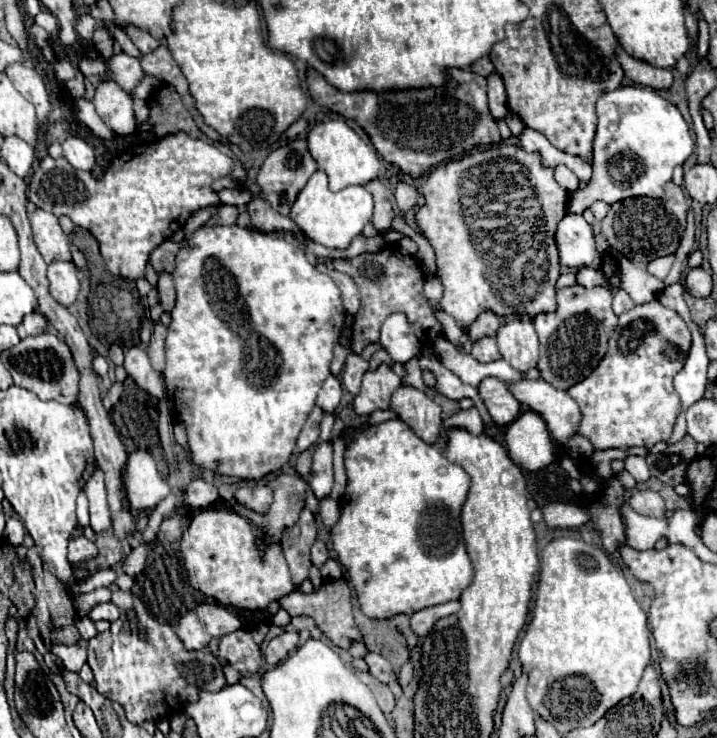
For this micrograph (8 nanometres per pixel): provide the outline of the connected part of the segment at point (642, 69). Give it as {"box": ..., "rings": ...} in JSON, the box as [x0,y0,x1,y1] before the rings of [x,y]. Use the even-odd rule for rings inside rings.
{"box":[616,44,672,90],"rings":[[[616,44],[616,56],[618,56],[618,62],[620,62],[626,78],[630,78],[632,82],[650,86],[656,90],[672,86],[672,72],[668,68],[658,68],[644,60],[636,60],[630,54],[626,54],[620,44]]]}

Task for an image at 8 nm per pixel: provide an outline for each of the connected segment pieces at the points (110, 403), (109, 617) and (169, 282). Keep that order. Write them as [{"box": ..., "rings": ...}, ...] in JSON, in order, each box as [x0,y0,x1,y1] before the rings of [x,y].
[{"box":[103,383,123,411],"rings":[[[115,383],[112,388],[109,389],[107,395],[103,399],[103,405],[107,411],[111,411],[113,407],[120,401],[123,393],[123,384]]]},{"box":[87,602,118,622],"rings":[[[104,602],[104,604],[98,604],[90,614],[87,615],[90,620],[107,620],[108,622],[114,622],[118,618],[118,608],[112,604],[112,602]]]},{"box":[158,274,176,312],"rings":[[[160,274],[158,280],[158,292],[160,292],[160,304],[166,312],[170,312],[176,304],[176,288],[174,288],[174,280],[170,274]]]}]

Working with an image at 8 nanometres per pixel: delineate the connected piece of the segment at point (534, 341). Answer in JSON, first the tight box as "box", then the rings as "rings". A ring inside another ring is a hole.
{"box":[498,320,538,372],"rings":[[[510,320],[500,326],[498,334],[498,348],[506,362],[514,368],[526,372],[536,366],[538,362],[538,336],[534,332],[534,324],[530,320]]]}

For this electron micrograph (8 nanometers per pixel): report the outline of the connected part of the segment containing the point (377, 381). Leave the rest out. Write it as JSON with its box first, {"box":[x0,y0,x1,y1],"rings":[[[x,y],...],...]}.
{"box":[354,364,402,416],"rings":[[[380,364],[376,370],[368,370],[362,378],[360,392],[354,396],[354,412],[358,416],[370,416],[374,410],[390,408],[390,398],[398,384],[402,384],[402,378],[386,364]]]}

